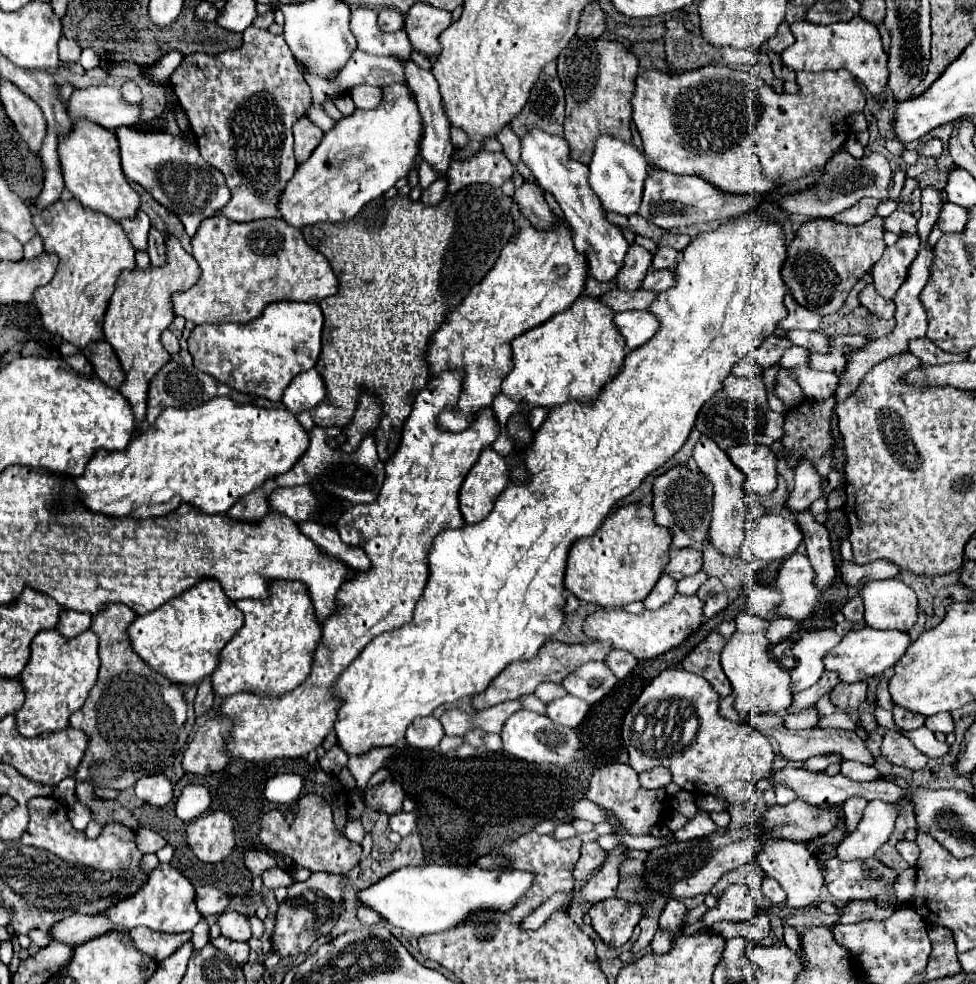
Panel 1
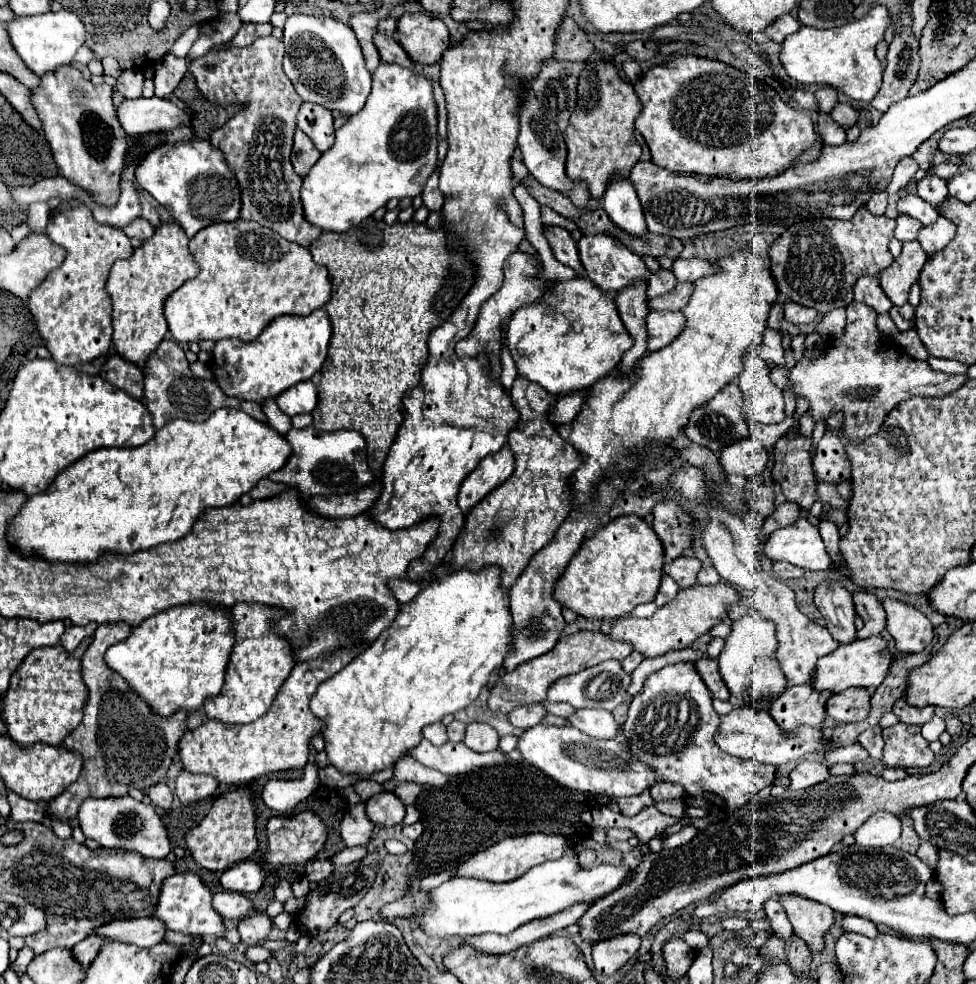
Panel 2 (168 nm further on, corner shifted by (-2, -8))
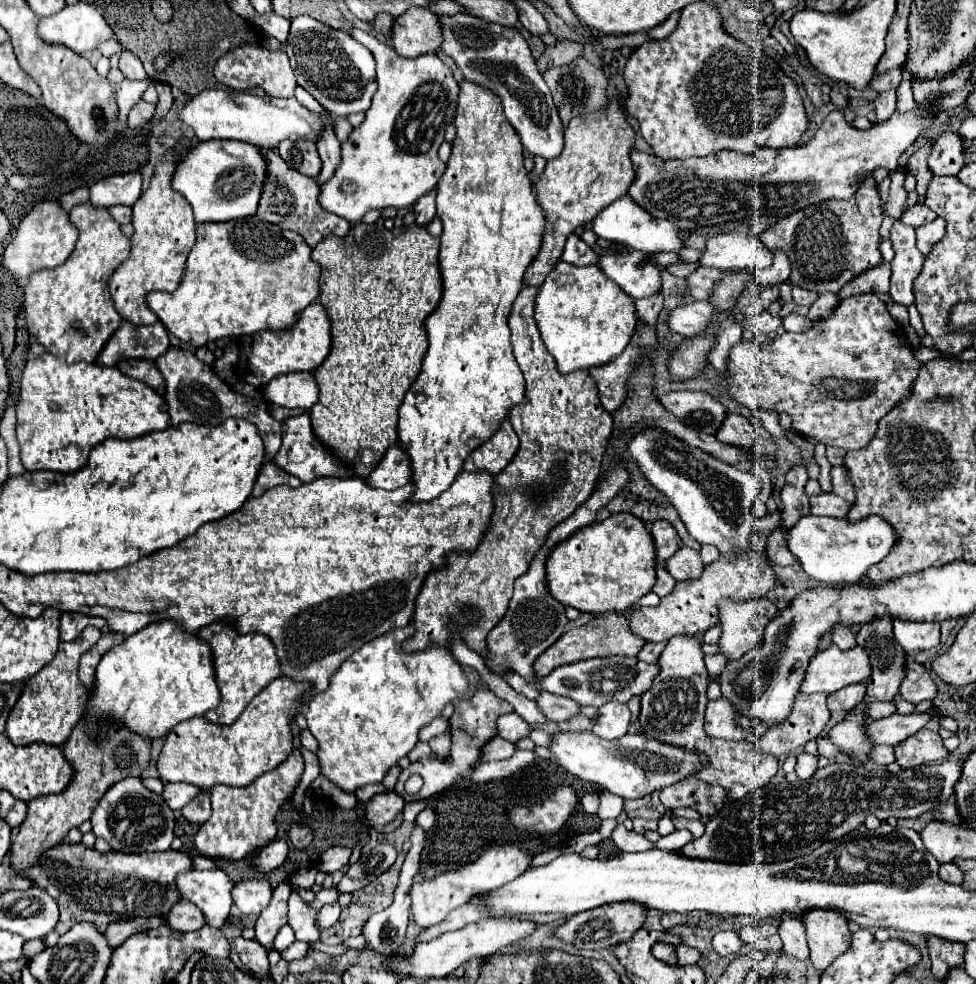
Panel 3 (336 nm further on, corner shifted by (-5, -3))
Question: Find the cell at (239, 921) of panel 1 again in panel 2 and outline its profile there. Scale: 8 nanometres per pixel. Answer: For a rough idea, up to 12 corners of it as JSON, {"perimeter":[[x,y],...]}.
{"perimeter":[[258,912],[240,920],[242,942],[256,946],[272,930],[272,918]]}

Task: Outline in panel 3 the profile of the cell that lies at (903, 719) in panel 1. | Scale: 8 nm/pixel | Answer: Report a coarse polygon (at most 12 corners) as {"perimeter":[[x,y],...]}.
{"perimeter":[[907,661],[899,693],[911,705],[933,701],[929,671]]}

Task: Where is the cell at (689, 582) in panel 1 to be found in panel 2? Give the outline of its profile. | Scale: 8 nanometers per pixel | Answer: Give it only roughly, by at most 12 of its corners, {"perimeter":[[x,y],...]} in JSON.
{"perimeter":[[702,568],[698,584],[716,584],[720,580],[718,572]]}

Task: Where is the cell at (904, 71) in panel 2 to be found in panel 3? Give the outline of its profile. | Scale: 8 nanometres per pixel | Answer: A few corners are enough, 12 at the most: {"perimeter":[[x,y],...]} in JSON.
{"perimeter":[[883,91],[875,97],[877,121],[887,121],[895,111],[897,93]]}

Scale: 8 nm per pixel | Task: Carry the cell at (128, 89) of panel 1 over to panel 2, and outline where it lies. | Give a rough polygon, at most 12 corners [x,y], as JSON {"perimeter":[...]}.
{"perimeter":[[122,70],[116,88],[126,98],[140,98],[142,72]]}

